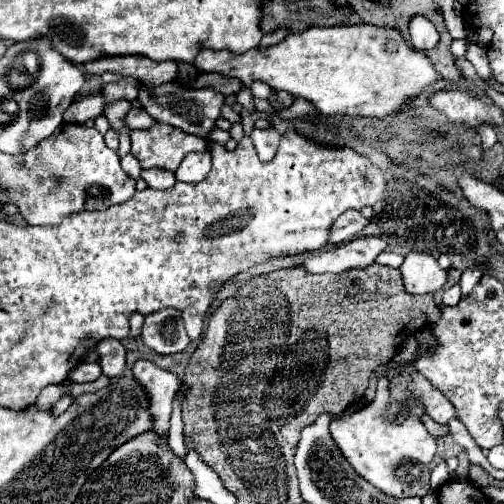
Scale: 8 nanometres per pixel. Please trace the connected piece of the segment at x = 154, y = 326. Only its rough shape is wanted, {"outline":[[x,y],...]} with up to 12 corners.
{"outline":[[174,309],[146,315],[142,341],[160,355],[186,349],[184,323]]}

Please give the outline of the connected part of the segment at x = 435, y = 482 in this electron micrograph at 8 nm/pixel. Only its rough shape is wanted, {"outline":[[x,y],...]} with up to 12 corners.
{"outline":[[438,463],[432,471],[430,485],[436,491],[450,481],[446,463]]}

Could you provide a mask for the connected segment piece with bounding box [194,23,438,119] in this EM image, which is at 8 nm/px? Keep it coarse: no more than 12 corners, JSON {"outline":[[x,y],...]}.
{"outline":[[310,27],[206,73],[384,119],[438,79],[394,27]]}

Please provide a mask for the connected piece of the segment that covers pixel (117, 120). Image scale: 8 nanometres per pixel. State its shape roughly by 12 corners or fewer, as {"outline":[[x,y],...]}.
{"outline":[[126,99],[110,103],[106,119],[118,133],[118,155],[130,151],[130,127],[126,115],[132,103]]}

